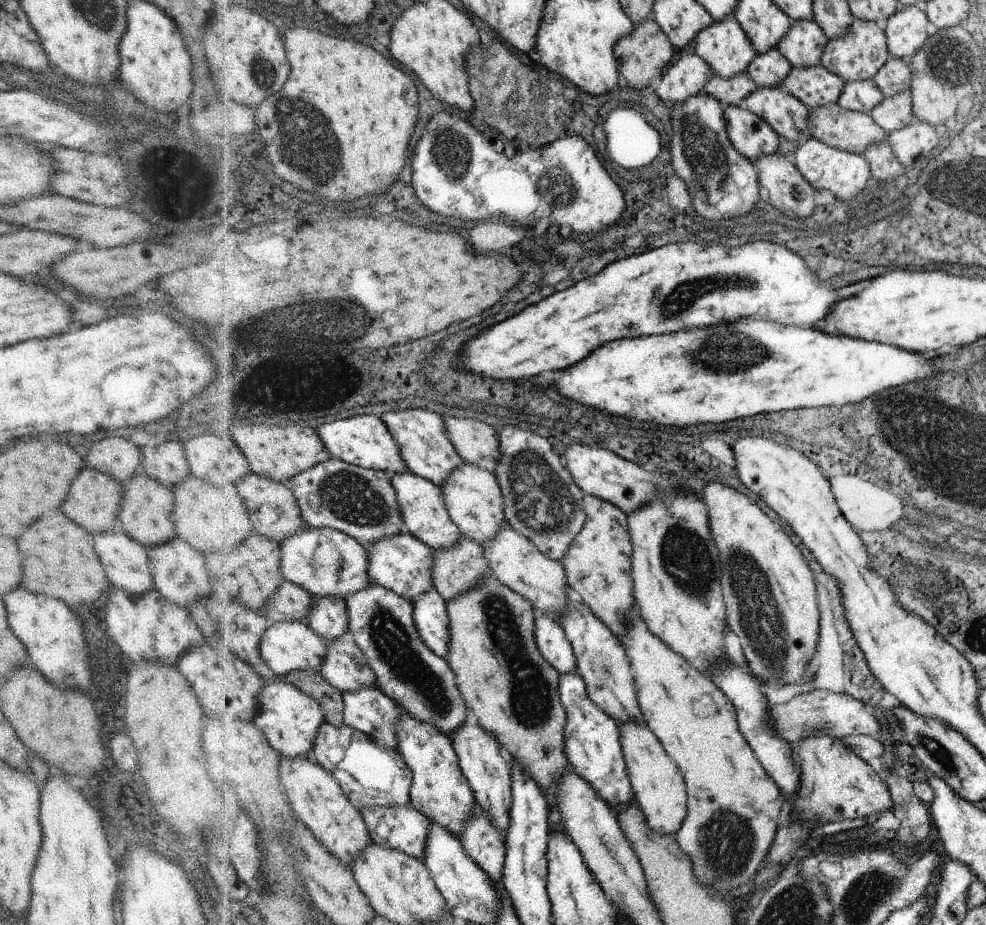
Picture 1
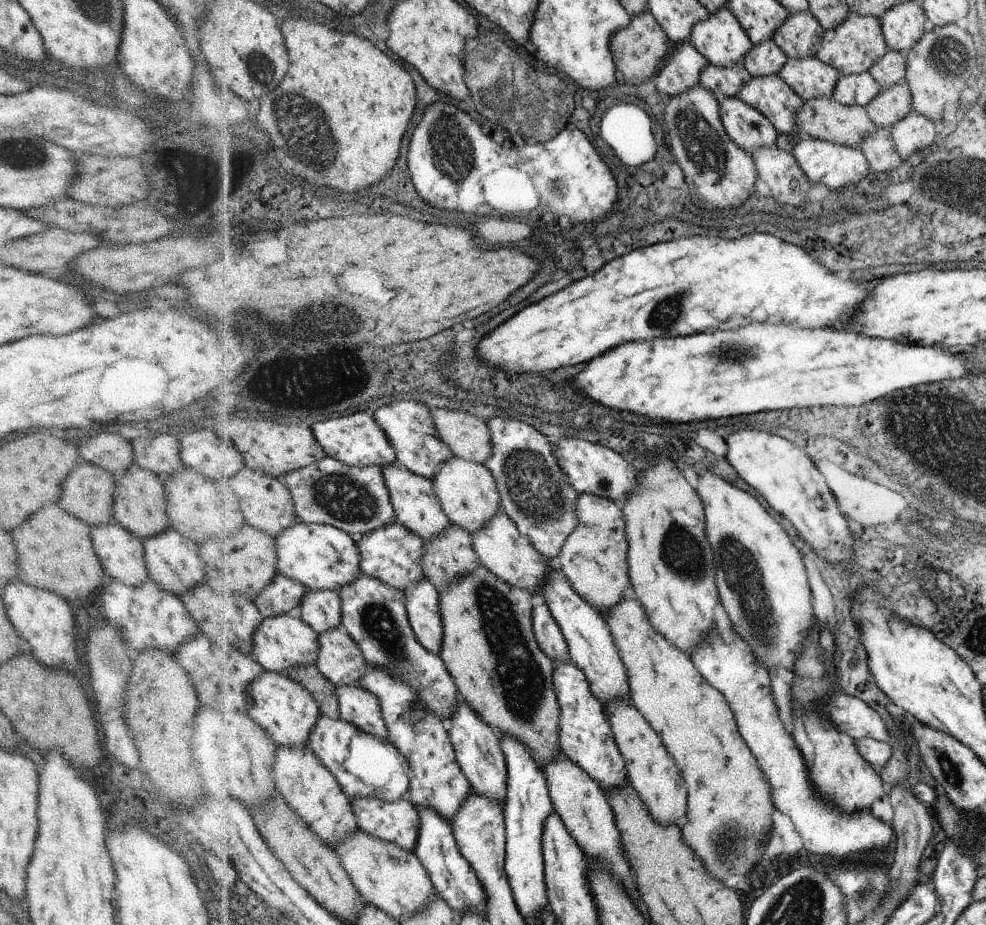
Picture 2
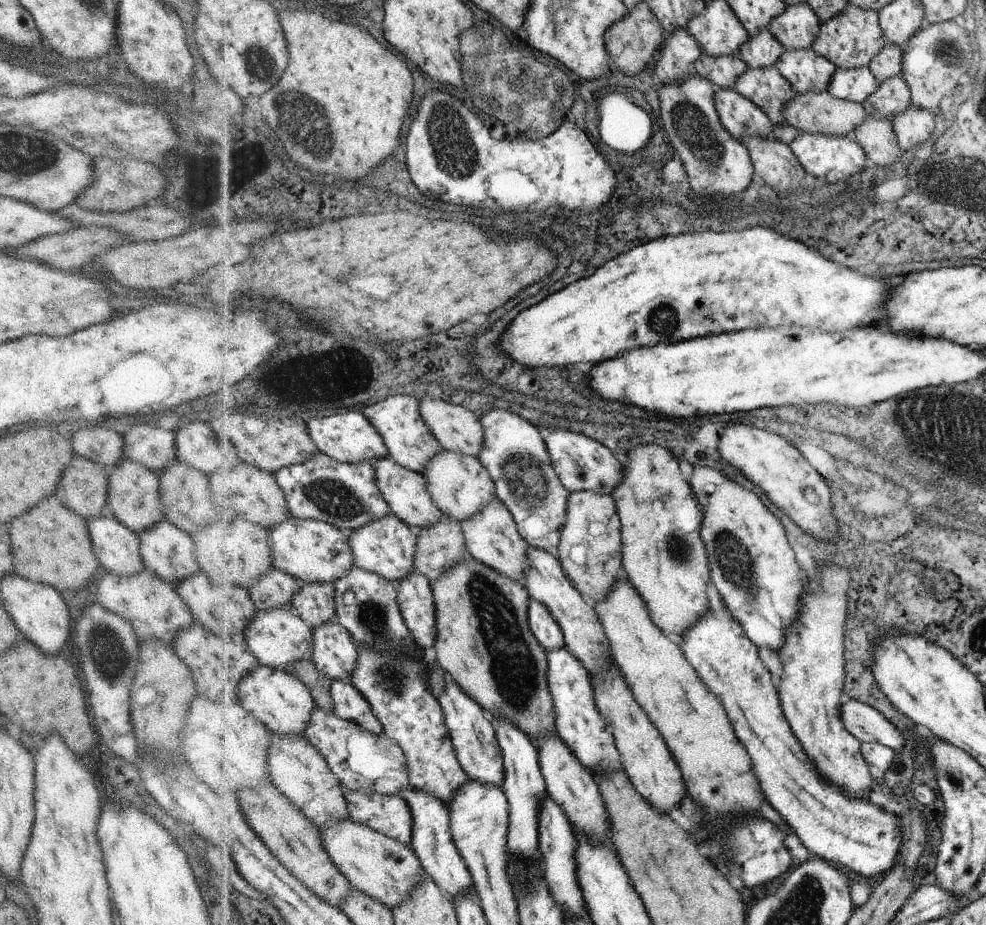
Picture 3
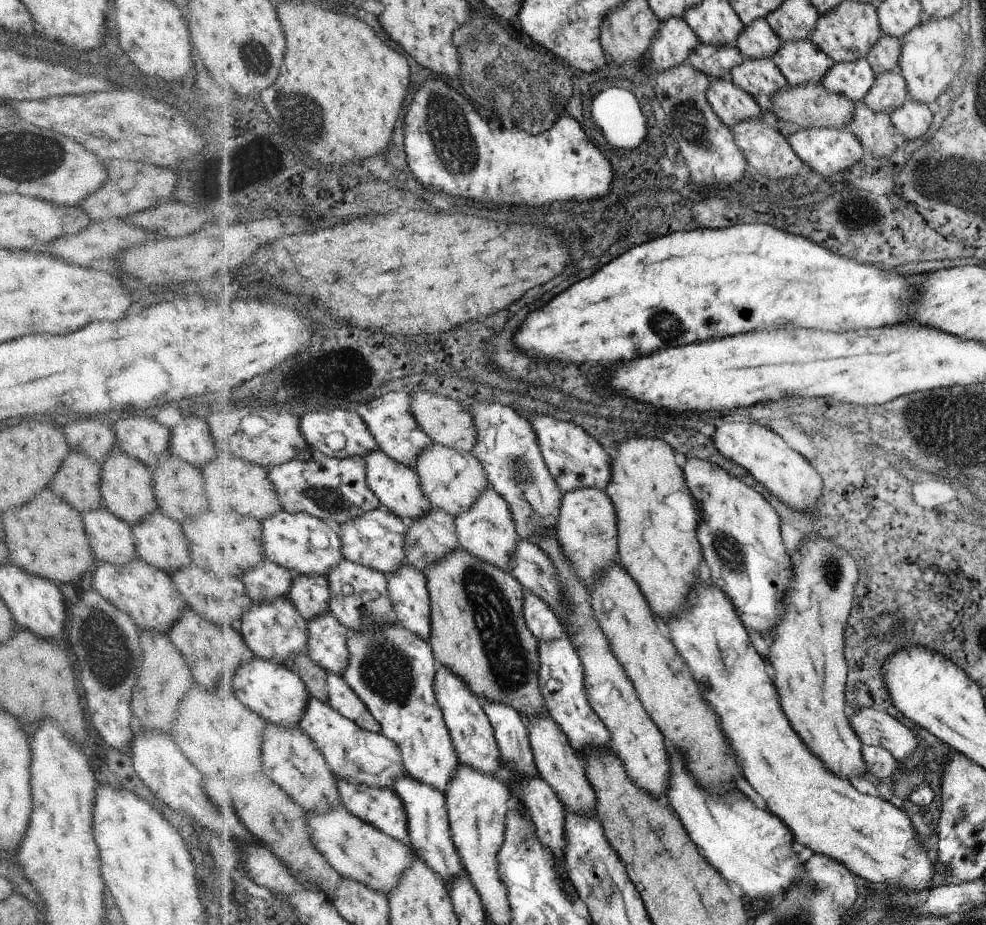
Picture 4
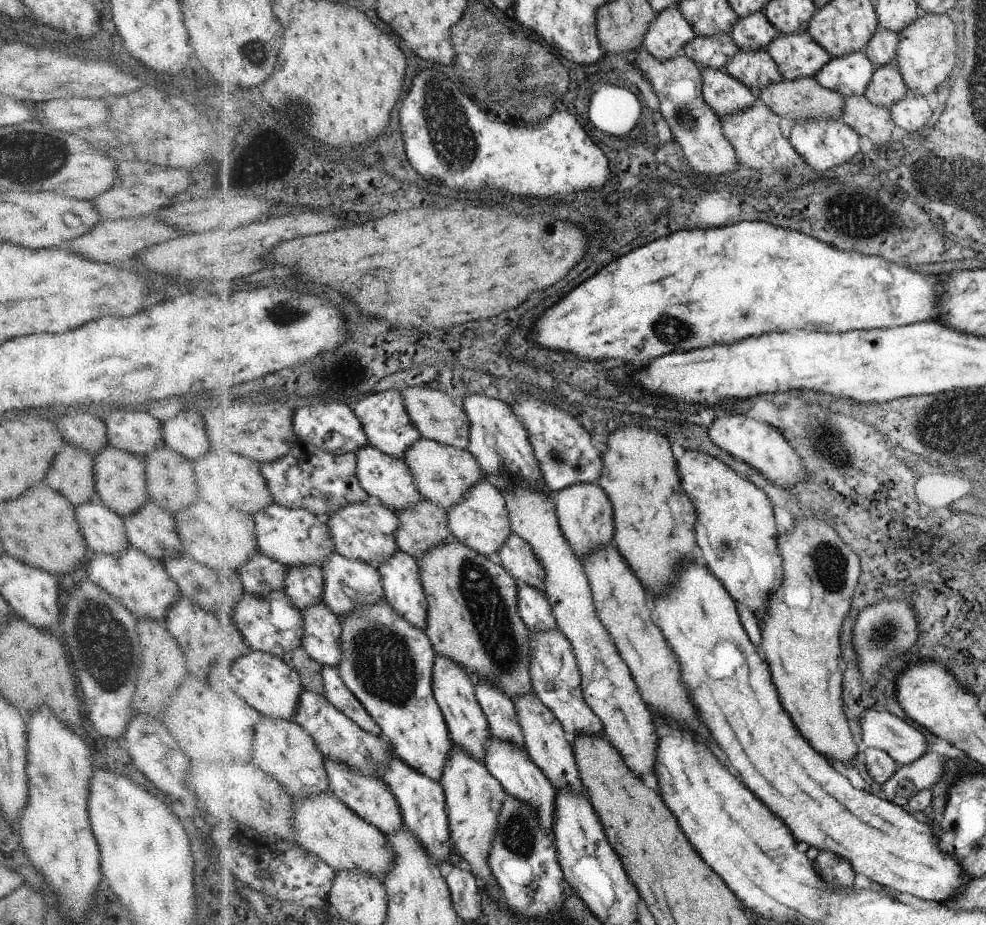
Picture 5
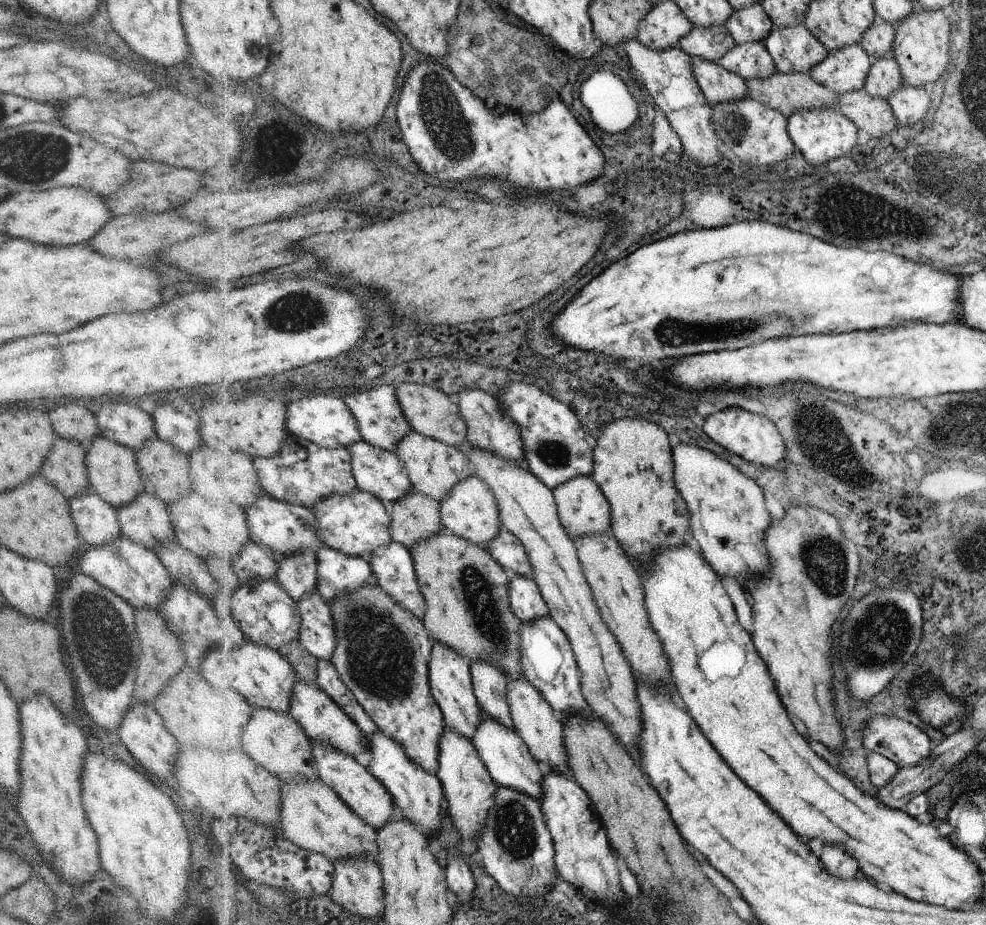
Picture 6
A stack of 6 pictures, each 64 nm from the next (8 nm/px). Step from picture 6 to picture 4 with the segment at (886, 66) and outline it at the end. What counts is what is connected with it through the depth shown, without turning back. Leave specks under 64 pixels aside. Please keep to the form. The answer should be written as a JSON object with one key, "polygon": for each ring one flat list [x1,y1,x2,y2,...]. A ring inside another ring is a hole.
{"polygon":[[899,69,876,76,877,80,863,102,877,113,891,114,893,110,903,107,910,92,907,81]]}

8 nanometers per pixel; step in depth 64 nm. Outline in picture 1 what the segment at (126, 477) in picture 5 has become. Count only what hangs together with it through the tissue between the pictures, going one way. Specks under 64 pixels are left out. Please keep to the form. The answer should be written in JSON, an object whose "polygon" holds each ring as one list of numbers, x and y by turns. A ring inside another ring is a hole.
{"polygon":[[139,471,126,484,122,484,123,503,118,513,118,527,131,539,137,540,144,548,152,549,169,543,177,537,175,522,172,520,175,507,175,492,172,488,154,480,144,471]]}

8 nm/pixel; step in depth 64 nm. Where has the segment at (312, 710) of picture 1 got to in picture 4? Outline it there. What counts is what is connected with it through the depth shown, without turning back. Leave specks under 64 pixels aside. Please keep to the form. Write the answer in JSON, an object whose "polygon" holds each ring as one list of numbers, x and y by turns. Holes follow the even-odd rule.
{"polygon":[[258,656,240,669,232,691,247,707,264,717,268,724,289,729,301,728,312,700,306,681,298,673,277,661,267,661]]}

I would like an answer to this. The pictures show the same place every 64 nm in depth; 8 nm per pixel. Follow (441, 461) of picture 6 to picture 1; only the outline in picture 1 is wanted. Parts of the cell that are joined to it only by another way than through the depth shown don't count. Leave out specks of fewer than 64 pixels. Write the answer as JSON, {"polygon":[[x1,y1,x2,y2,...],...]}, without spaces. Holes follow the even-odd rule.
{"polygon":[[468,463,462,469,456,469,447,485,442,488,447,496,452,518,463,530,464,536,486,545,501,532,503,523,506,522,504,497,499,481,491,471]]}

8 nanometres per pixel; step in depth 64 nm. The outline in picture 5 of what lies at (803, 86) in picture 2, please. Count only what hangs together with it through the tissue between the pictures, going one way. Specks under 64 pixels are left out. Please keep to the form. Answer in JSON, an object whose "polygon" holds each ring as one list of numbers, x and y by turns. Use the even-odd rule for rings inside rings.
{"polygon":[[796,32,791,35,778,33,775,40,766,48,784,80,793,81,802,77,815,77,832,58,811,35]]}

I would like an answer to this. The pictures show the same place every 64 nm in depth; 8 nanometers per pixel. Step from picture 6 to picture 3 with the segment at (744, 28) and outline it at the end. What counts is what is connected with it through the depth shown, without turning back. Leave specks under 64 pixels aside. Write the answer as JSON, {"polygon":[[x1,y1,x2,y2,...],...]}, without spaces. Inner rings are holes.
{"polygon":[[764,28,757,36,749,36,739,52,738,57,747,64,748,69,767,69,775,66,786,50,775,35]]}

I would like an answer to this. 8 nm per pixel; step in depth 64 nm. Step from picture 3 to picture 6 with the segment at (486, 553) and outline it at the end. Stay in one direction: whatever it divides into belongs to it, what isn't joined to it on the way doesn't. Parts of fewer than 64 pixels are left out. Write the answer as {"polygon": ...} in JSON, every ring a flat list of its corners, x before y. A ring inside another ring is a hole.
{"polygon":[[476,476,468,477,442,502,443,524,472,544,488,549,505,527,500,518,500,502,487,482]]}

